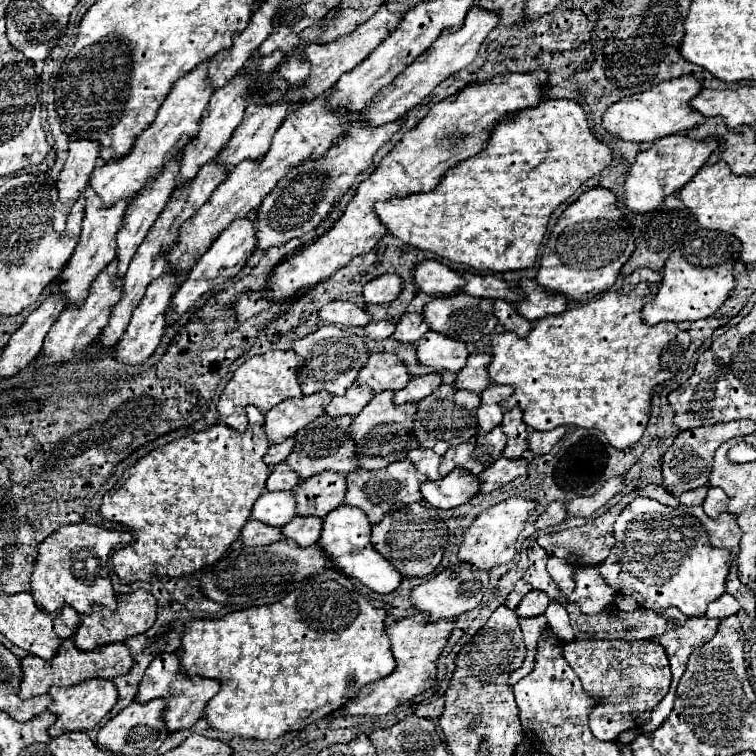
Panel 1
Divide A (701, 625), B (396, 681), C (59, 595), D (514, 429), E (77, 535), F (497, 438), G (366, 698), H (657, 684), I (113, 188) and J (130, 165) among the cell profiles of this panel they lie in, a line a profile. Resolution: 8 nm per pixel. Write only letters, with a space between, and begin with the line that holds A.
A
B G
C E
D
F
H
I J

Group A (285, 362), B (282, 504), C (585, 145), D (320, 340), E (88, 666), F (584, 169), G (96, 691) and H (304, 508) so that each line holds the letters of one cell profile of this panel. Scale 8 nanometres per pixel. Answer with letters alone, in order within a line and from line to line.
A
B
C F
D
E
G
H

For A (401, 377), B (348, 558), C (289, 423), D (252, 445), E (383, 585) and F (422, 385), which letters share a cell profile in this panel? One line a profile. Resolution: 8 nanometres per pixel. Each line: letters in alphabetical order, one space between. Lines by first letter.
A
B E
C
D
F

